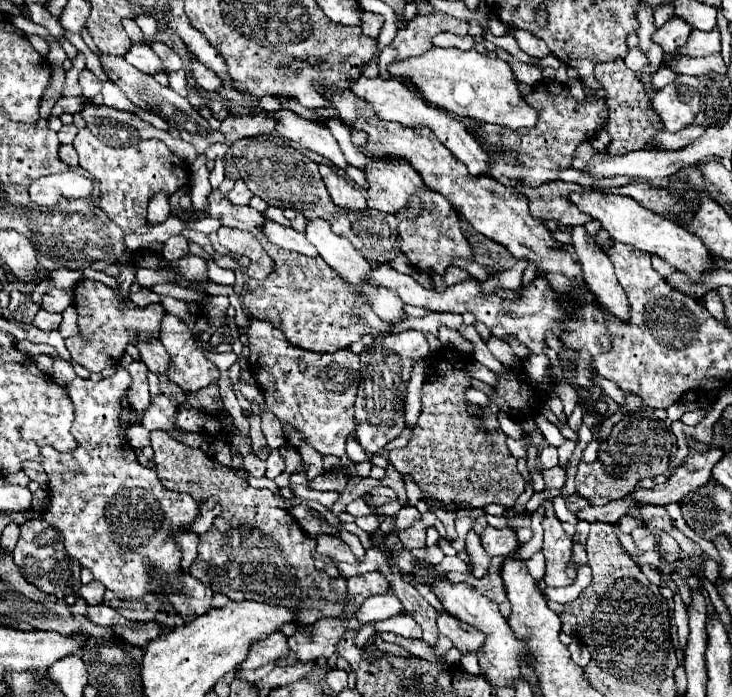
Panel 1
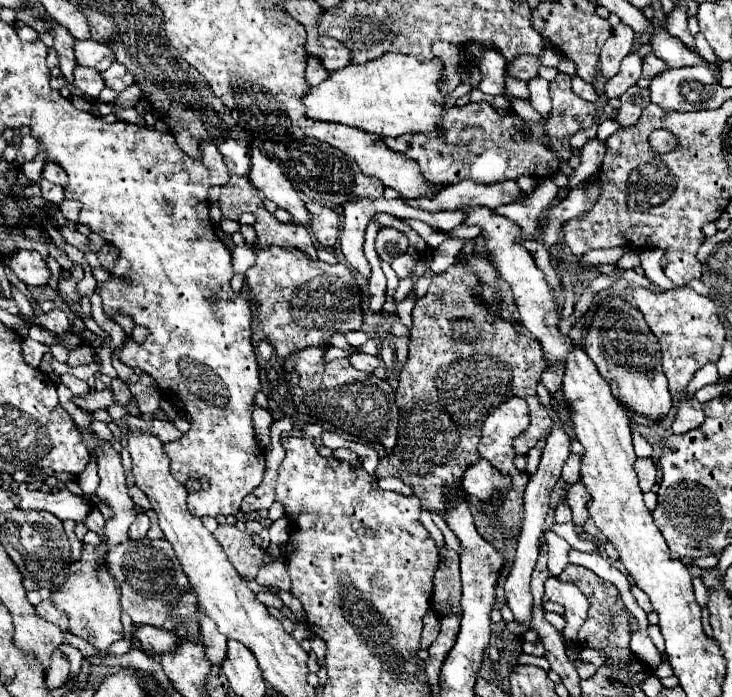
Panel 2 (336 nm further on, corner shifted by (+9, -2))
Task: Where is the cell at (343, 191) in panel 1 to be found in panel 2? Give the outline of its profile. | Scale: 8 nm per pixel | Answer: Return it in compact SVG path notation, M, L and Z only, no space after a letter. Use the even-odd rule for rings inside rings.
M313 200L307 202L307 208L313 214L311 228L313 228L313 234L319 240L319 244L325 248L335 246L339 240L339 214L333 208L313 202Z

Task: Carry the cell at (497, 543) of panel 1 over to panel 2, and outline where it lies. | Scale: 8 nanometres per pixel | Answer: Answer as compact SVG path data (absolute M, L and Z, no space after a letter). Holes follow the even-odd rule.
M549 576L547 582L545 582L545 596L553 602L559 602L565 606L565 628L563 628L563 636L567 640L567 646L575 648L573 644L573 636L577 634L577 628L581 628L585 616L587 616L587 608L589 608L589 602L585 602L581 590L577 590L575 586L555 578L555 576Z

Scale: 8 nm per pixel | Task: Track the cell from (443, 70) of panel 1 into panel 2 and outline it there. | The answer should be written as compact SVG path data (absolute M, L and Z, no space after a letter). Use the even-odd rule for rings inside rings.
M385 54L375 60L369 60L365 64L349 64L337 72L333 72L325 82L319 86L313 86L305 96L307 116L315 120L325 122L339 122L347 126L361 128L375 136L401 136L407 132L431 132L437 128L439 120L445 116L445 94L439 84L443 84L439 78L443 74L443 62L441 58L431 58L427 62L419 62L415 56L405 54Z

